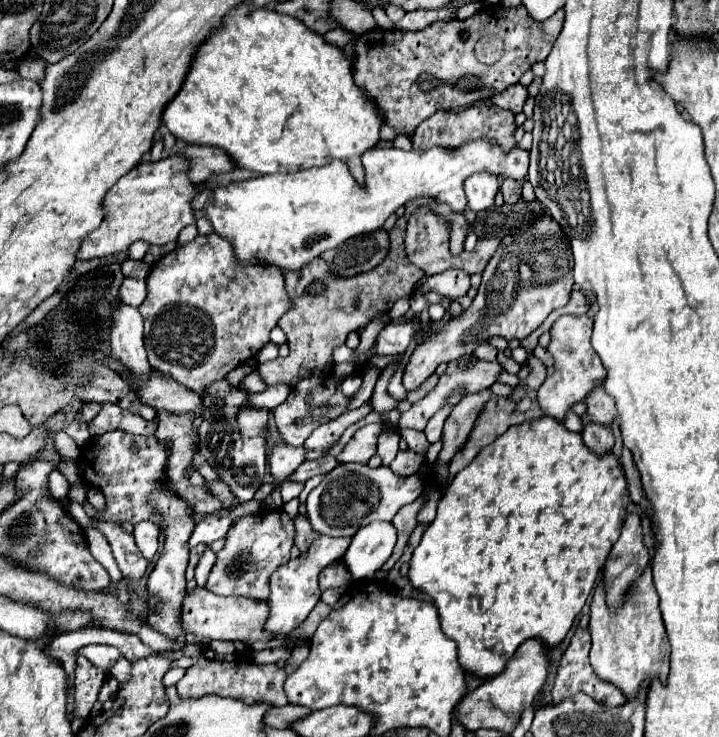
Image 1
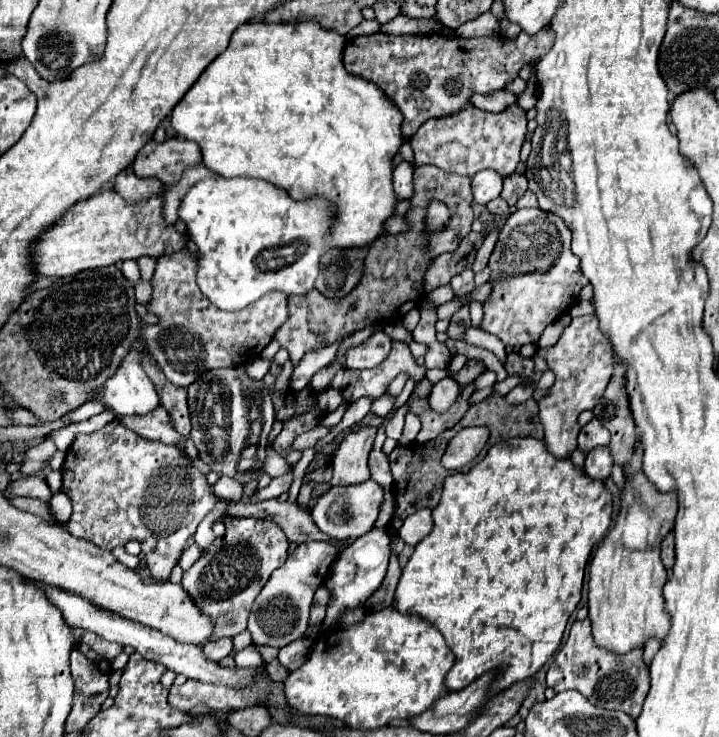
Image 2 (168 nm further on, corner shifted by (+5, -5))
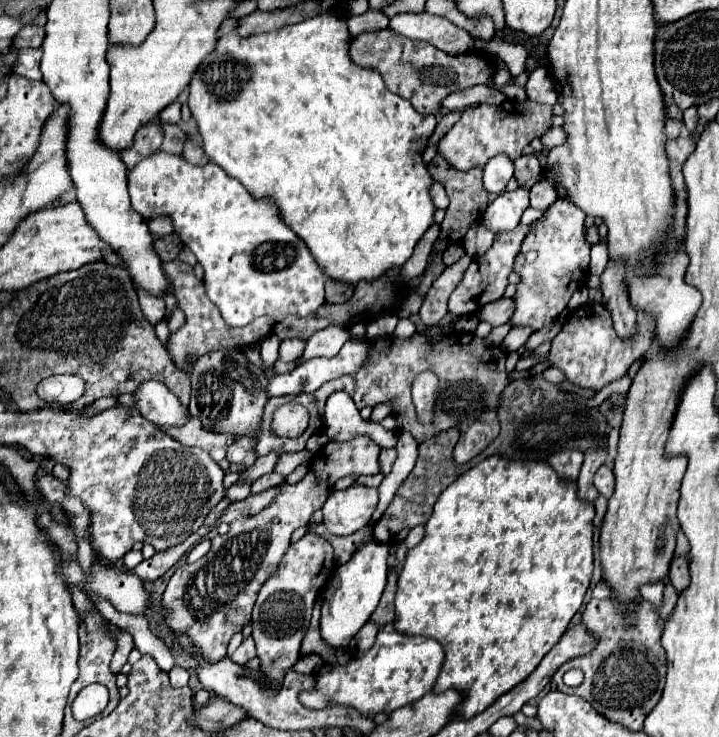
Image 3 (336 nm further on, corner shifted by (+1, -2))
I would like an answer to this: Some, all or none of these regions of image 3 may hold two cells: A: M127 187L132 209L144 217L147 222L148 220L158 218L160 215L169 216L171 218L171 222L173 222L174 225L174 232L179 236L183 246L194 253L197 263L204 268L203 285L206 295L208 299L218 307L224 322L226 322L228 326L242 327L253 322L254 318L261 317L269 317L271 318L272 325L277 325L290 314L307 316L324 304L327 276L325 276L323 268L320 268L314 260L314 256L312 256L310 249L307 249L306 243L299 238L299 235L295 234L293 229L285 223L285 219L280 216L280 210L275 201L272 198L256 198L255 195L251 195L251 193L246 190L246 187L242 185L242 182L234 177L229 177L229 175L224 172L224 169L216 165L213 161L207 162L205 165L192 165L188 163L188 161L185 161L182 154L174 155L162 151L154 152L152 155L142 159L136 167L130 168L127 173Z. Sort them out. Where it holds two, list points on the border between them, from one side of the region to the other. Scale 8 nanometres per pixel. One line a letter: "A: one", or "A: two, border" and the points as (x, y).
A: one

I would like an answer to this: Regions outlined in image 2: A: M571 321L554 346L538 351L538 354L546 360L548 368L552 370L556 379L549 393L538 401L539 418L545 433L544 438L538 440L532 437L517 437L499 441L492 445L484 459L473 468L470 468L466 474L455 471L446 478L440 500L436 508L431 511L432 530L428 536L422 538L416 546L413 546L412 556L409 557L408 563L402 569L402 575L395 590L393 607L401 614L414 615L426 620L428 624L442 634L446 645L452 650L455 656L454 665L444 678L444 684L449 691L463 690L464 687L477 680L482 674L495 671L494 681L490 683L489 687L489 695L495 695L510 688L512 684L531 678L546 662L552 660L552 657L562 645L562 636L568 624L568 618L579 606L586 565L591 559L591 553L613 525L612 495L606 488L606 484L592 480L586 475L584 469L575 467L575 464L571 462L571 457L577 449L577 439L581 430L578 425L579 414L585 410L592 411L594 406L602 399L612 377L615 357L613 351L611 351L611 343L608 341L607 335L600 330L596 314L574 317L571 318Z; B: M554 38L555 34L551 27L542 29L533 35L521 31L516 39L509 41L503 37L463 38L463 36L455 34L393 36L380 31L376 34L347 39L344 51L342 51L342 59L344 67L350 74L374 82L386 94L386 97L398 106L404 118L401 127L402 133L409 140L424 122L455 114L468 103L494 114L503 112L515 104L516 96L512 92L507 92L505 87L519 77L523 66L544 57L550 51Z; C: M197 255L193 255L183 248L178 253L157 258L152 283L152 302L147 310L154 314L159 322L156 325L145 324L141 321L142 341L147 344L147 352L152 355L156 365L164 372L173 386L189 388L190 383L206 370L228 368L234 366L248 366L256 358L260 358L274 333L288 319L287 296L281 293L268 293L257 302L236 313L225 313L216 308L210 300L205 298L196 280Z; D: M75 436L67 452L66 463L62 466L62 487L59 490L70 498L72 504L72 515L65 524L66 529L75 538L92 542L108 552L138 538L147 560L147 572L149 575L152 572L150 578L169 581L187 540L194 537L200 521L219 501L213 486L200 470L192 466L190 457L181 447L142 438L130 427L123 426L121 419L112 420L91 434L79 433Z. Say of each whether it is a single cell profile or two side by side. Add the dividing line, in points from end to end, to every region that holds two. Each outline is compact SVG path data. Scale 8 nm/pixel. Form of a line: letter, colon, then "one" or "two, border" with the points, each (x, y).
A: two, border (543, 438), (546, 450), (553, 457), (559, 460), (570, 459)
B: two, border (504, 89), (496, 89), (490, 93), (476, 92), (469, 99), (469, 102)
C: one
D: one

